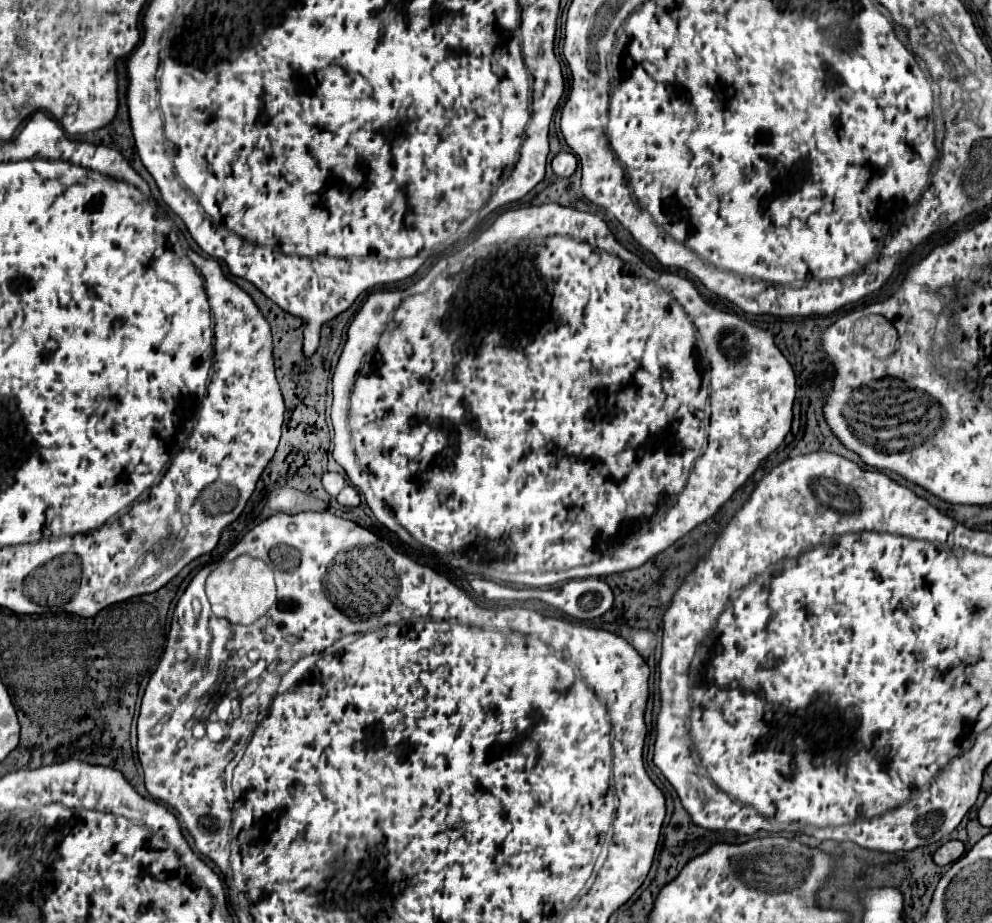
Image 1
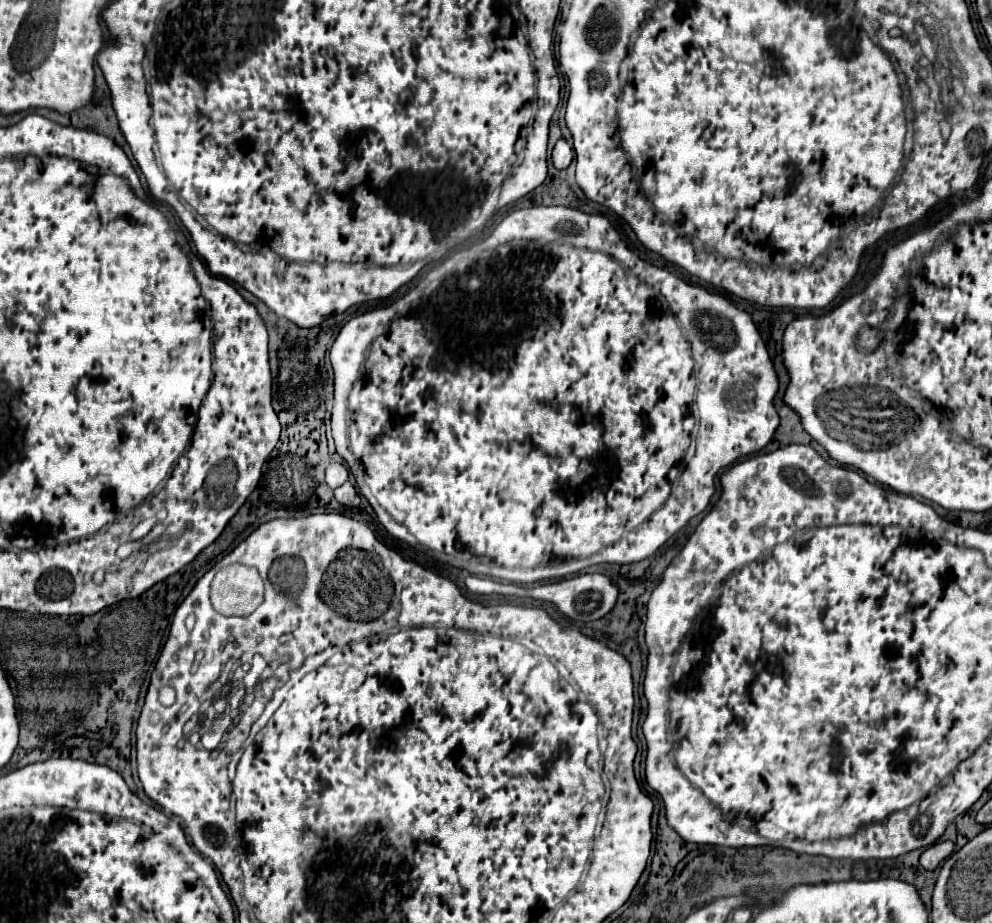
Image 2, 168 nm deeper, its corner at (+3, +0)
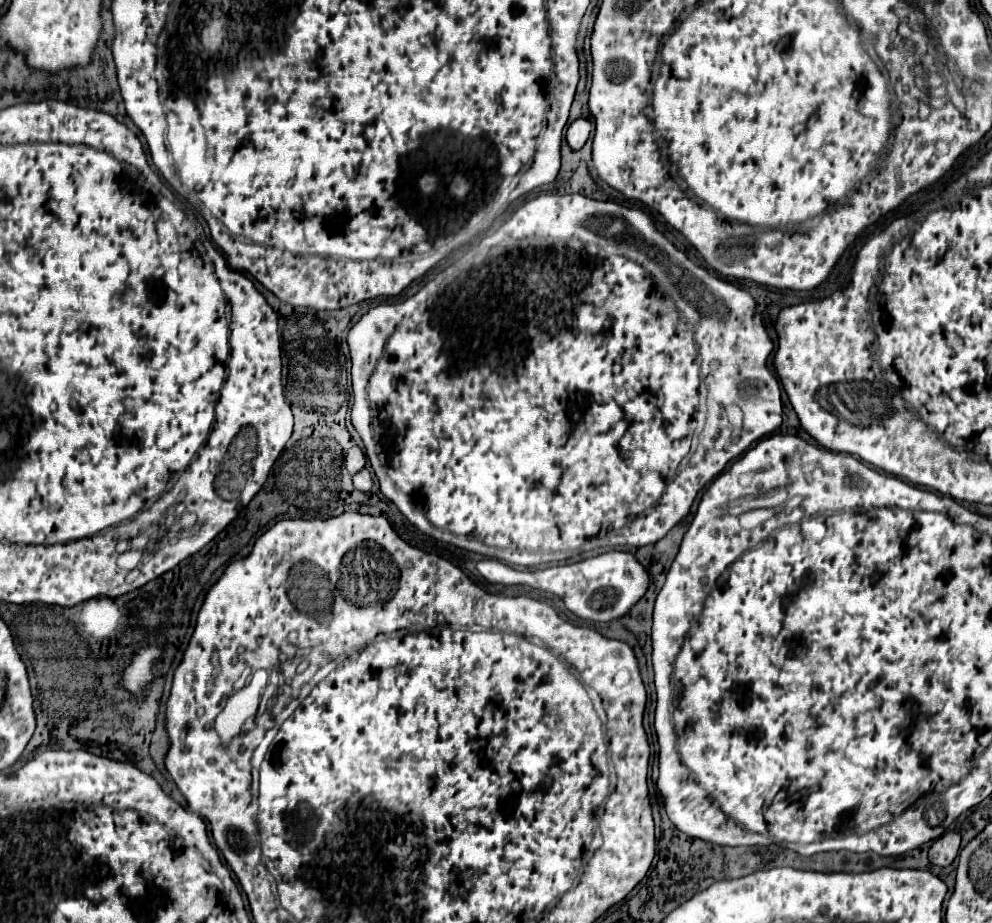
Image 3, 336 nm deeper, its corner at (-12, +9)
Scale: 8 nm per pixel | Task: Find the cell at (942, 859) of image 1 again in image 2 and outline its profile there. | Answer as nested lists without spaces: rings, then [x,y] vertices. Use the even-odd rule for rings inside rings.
[[[939,841],[939,843],[927,847],[927,849],[921,853],[919,863],[921,863],[927,871],[933,871],[933,869],[937,869],[937,867],[953,853],[953,849],[955,849],[955,845],[953,845],[951,841]]]

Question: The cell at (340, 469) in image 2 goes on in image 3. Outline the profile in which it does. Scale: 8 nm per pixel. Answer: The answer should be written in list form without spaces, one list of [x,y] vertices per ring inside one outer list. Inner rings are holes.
[[[354,446],[354,448],[350,448],[350,450],[346,452],[344,462],[346,462],[346,470],[348,470],[350,474],[356,474],[356,472],[360,472],[360,470],[364,468],[366,456],[364,456],[364,452],[362,452],[358,446]]]

